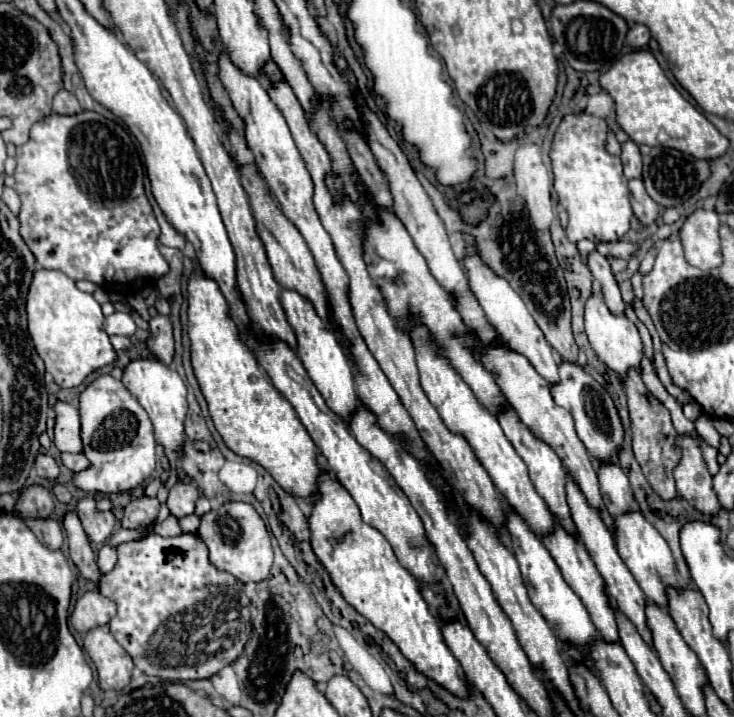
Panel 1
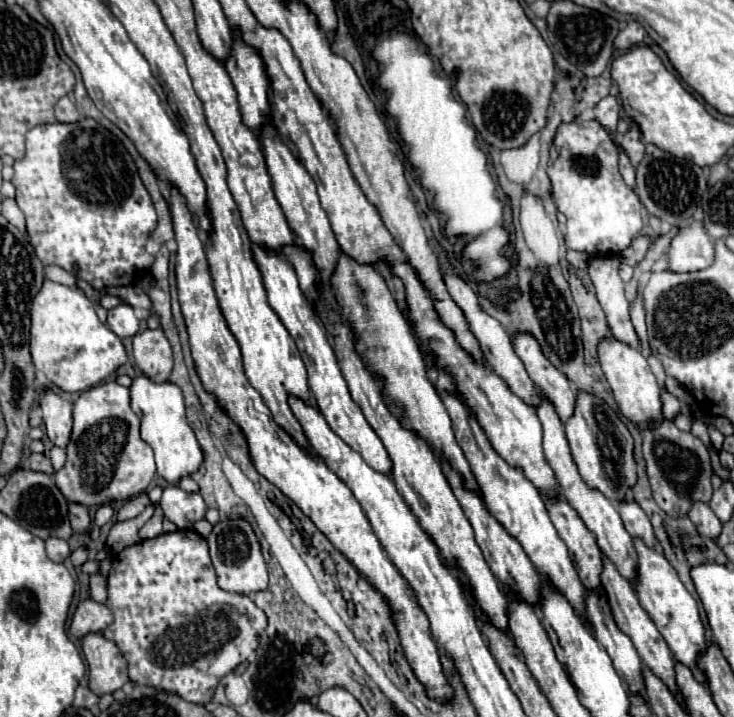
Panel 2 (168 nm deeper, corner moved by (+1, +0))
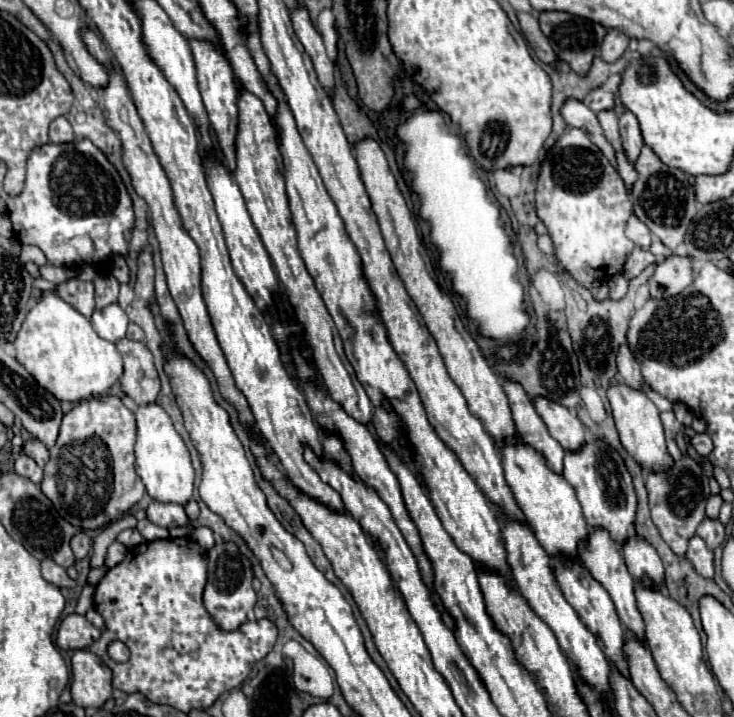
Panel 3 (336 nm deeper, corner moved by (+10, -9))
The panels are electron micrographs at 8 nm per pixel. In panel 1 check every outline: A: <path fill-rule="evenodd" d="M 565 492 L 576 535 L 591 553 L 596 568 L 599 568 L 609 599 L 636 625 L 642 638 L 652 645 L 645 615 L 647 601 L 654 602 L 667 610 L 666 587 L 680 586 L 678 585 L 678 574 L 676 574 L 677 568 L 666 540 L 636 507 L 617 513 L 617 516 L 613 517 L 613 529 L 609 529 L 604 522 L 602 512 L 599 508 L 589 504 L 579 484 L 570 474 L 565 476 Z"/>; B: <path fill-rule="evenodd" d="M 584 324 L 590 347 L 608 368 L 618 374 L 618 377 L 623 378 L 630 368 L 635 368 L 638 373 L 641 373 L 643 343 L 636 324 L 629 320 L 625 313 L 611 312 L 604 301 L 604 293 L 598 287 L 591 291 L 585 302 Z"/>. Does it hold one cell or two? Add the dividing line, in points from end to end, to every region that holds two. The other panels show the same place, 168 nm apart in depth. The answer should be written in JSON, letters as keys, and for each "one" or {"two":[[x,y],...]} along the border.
{"A":{"two":[[612,530],[615,549],[647,600]]},"B":"one"}

